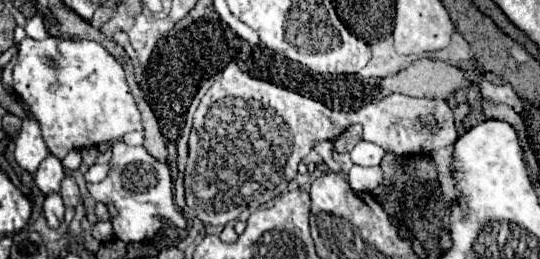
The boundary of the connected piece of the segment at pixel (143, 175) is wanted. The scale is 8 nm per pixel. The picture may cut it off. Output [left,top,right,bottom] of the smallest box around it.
[87,141,187,243]

